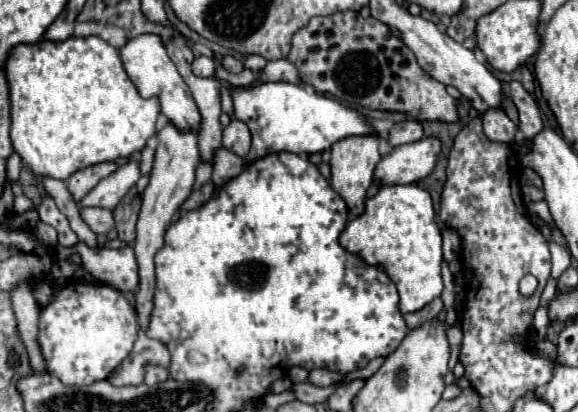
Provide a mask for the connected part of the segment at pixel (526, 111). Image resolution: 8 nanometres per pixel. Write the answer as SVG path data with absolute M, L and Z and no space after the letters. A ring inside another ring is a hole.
M510 82L510 98L514 106L518 108L520 128L516 132L516 142L522 154L528 154L528 148L524 146L526 138L534 138L544 128L538 105L520 82Z

